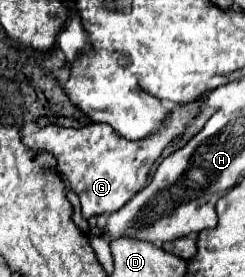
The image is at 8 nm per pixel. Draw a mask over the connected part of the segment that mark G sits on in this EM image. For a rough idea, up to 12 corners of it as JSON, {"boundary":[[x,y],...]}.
{"boundary":[[198,112],[126,140],[110,124],[48,124],[22,136],[56,158],[82,216],[120,210]]}

